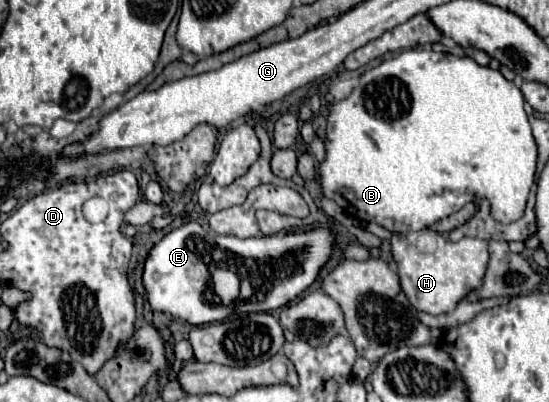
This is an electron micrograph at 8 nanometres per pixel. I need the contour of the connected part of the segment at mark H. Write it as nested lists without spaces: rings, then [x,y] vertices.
[[[437,231],[417,233],[393,233],[391,237],[393,259],[399,267],[401,287],[409,297],[411,305],[429,315],[451,313],[469,291],[483,285],[483,275],[489,263],[487,241],[483,239],[461,239],[457,243],[445,239]]]

